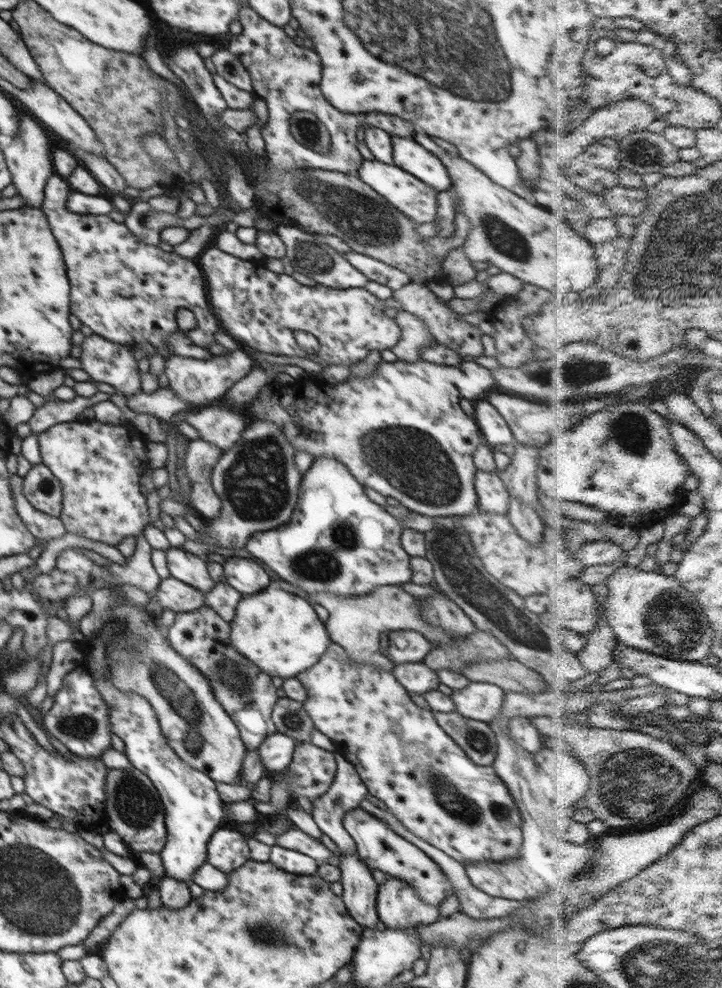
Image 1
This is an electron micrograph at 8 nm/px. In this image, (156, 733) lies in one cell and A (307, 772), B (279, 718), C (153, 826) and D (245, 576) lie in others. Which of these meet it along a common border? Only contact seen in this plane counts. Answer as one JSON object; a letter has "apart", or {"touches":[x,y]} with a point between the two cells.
{"A":"apart","B":"apart","C":{"touches":[161,802]},"D":"apart"}

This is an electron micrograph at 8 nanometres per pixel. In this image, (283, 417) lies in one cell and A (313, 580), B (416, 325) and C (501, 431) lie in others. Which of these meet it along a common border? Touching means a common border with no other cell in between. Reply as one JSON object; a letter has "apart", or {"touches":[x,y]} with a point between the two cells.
{"A":{"touches":[344,466]},"B":{"touches":[407,361]},"C":{"touches":[479,430]}}

